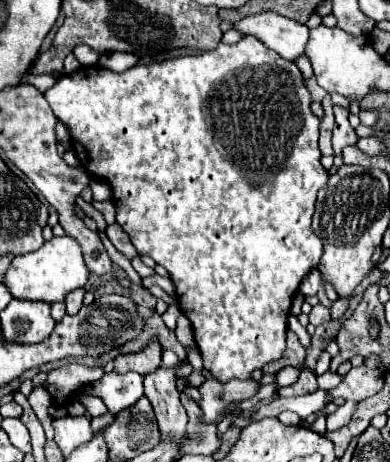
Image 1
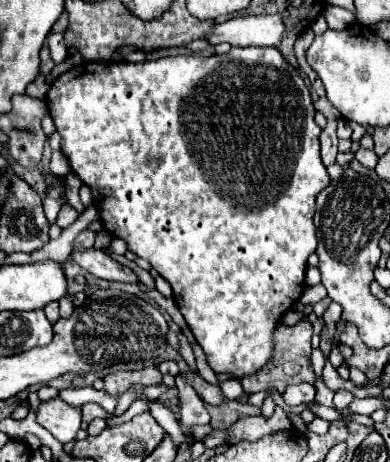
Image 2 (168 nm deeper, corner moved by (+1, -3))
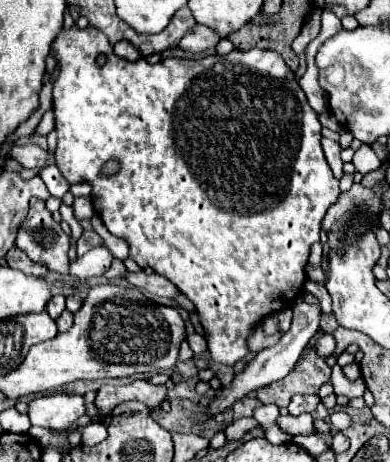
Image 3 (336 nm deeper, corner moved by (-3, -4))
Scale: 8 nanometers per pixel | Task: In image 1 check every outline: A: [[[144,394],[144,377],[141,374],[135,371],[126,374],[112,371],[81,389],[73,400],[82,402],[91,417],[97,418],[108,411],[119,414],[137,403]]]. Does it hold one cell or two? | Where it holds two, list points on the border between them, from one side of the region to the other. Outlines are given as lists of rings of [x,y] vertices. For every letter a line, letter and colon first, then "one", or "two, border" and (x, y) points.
A: two, border (80, 401), (86, 395), (95, 395), (102, 401), (107, 411)

